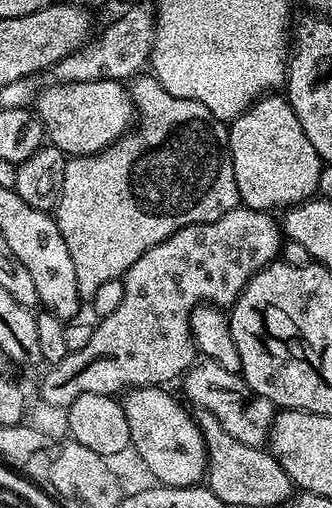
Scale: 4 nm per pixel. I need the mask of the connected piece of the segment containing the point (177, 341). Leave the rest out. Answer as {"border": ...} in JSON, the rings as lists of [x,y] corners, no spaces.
{"border":[[[238,206],[227,210],[223,218],[215,222],[203,222],[183,226],[175,230],[163,242],[151,246],[143,258],[135,261],[123,277],[123,302],[112,314],[96,321],[91,342],[83,350],[75,350],[63,358],[63,362],[52,365],[41,380],[41,400],[53,408],[68,409],[81,392],[116,397],[130,388],[152,388],[168,385],[168,380],[184,377],[198,359],[197,347],[191,334],[191,314],[199,304],[207,304],[222,310],[228,309],[239,298],[247,282],[259,270],[274,263],[281,252],[283,228],[273,221],[267,212]]]}

